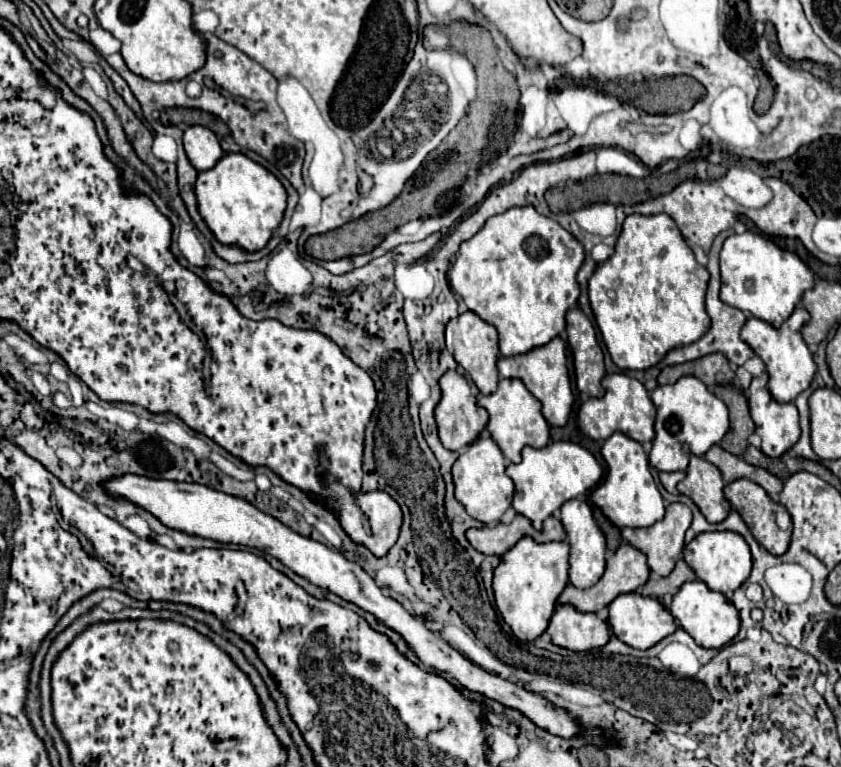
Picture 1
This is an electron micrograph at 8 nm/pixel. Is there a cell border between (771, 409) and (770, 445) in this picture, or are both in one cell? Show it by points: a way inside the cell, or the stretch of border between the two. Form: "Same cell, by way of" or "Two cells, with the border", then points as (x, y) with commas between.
Same cell, by way of (769, 429)

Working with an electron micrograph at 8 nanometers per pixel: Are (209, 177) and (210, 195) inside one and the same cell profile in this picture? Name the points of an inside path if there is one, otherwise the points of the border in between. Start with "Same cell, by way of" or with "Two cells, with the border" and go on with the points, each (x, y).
Same cell, by way of (212, 186)

